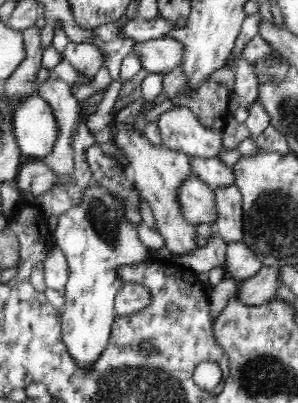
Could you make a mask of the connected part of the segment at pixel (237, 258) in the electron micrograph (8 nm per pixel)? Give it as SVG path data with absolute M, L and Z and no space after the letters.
M243 242L227 244L225 265L227 275L238 283L253 277L263 266L261 260Z

